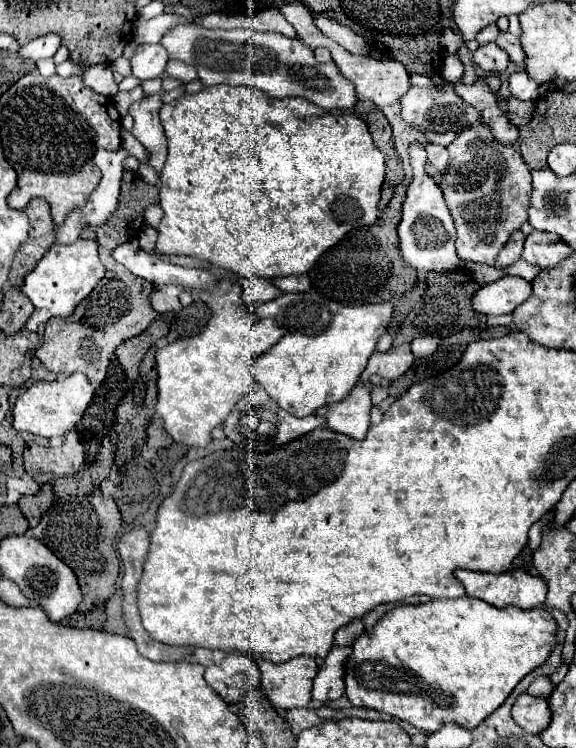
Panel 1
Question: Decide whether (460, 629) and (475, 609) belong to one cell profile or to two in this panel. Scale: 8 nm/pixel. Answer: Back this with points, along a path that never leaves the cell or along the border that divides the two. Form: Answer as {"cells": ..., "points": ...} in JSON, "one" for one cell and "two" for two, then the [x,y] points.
{"cells":"one","points":[[474,624]]}

